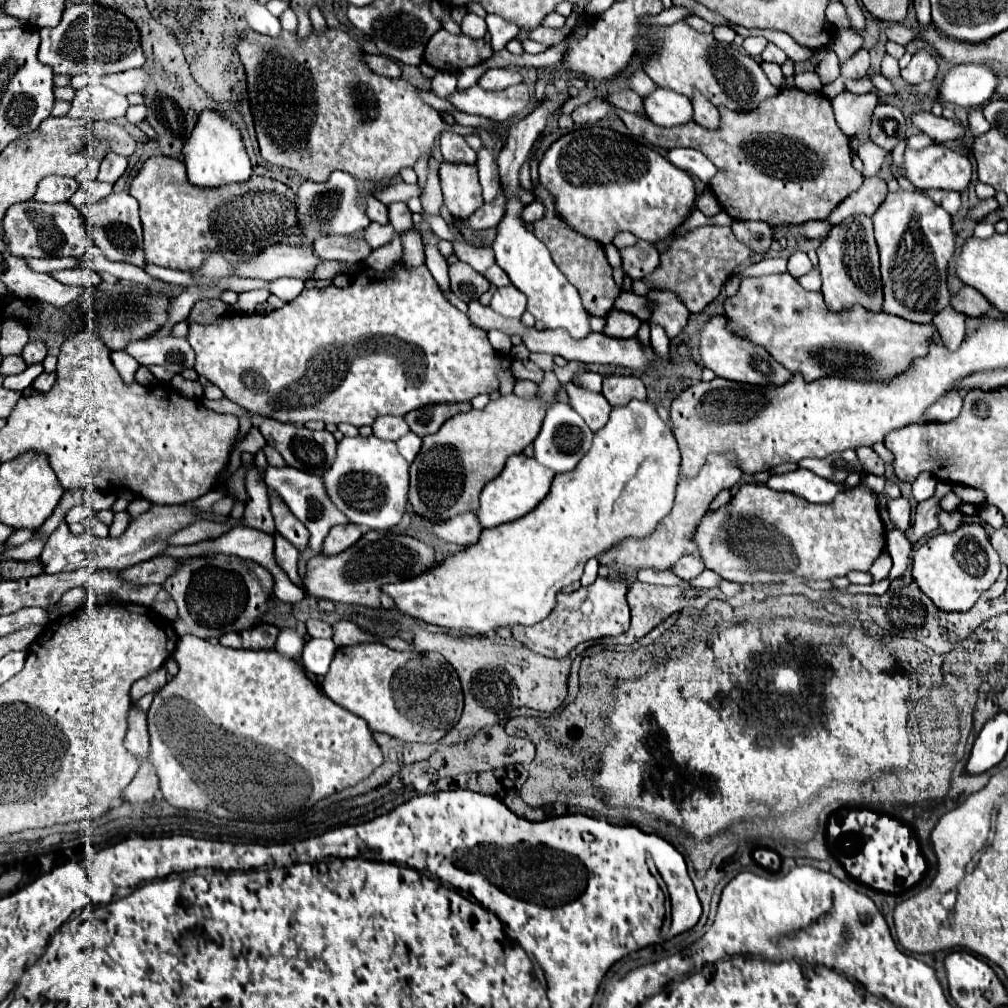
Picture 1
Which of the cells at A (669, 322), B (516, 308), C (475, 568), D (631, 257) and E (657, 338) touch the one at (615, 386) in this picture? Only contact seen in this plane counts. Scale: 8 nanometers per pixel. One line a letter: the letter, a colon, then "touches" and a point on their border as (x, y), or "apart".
A: apart
B: apart
C: touches (630, 401)
D: apart
E: apart

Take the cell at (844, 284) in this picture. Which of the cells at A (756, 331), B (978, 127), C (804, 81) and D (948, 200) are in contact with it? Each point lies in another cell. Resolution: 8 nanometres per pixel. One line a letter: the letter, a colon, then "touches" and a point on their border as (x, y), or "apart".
A: touches (847, 306)
B: apart
C: apart
D: apart

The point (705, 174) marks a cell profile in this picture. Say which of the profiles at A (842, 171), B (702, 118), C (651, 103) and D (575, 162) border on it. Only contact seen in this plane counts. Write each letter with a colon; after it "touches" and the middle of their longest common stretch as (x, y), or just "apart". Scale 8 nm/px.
A: touches (702, 154)
B: apart
C: apart
D: touches (679, 168)

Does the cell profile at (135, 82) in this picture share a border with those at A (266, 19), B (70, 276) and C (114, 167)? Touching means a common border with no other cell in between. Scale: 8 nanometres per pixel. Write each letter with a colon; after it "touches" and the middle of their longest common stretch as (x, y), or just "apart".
A: apart
B: apart
C: apart

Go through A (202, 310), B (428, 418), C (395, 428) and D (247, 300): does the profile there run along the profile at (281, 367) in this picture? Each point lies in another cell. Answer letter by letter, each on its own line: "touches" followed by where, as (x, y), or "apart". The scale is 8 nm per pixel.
A: touches (205, 322)
B: touches (435, 404)
C: touches (386, 414)
D: touches (242, 313)

